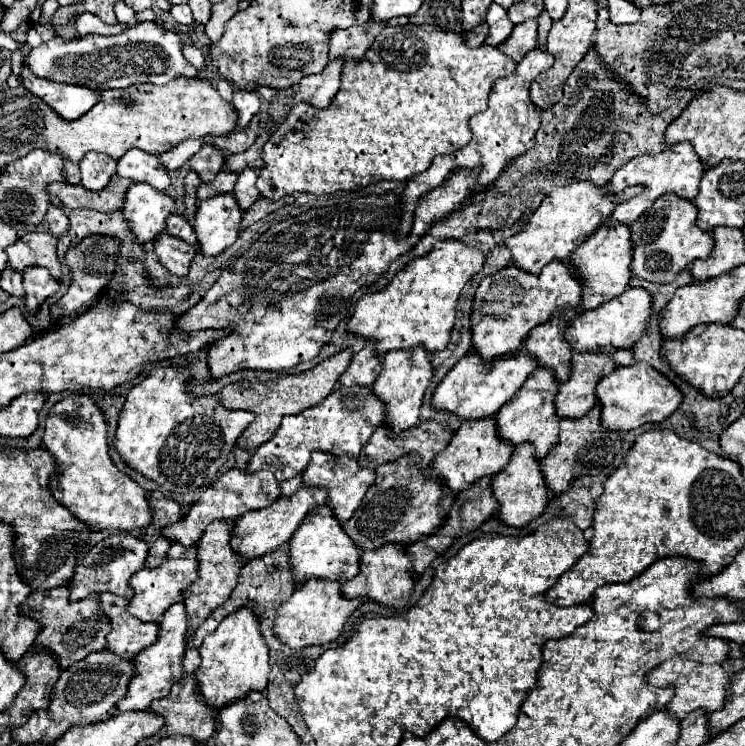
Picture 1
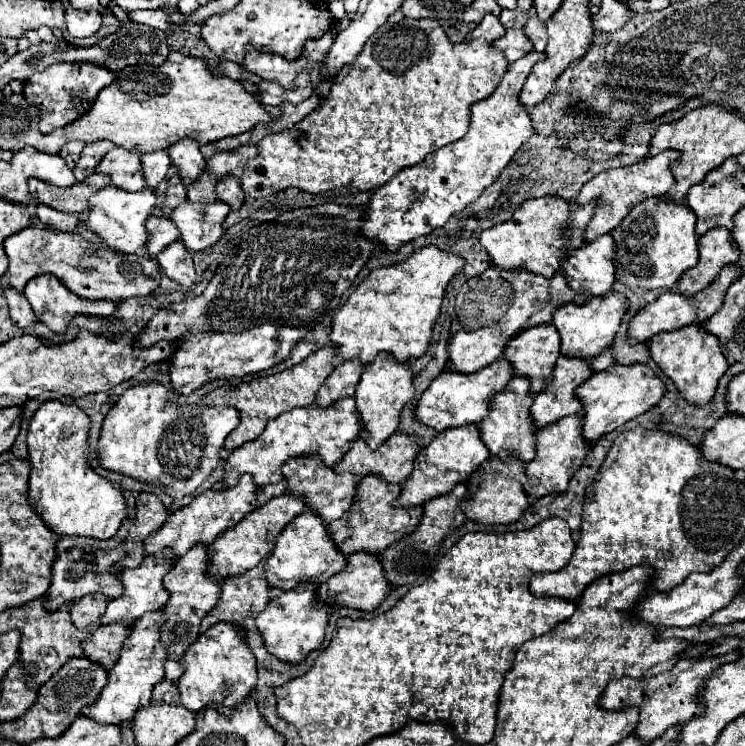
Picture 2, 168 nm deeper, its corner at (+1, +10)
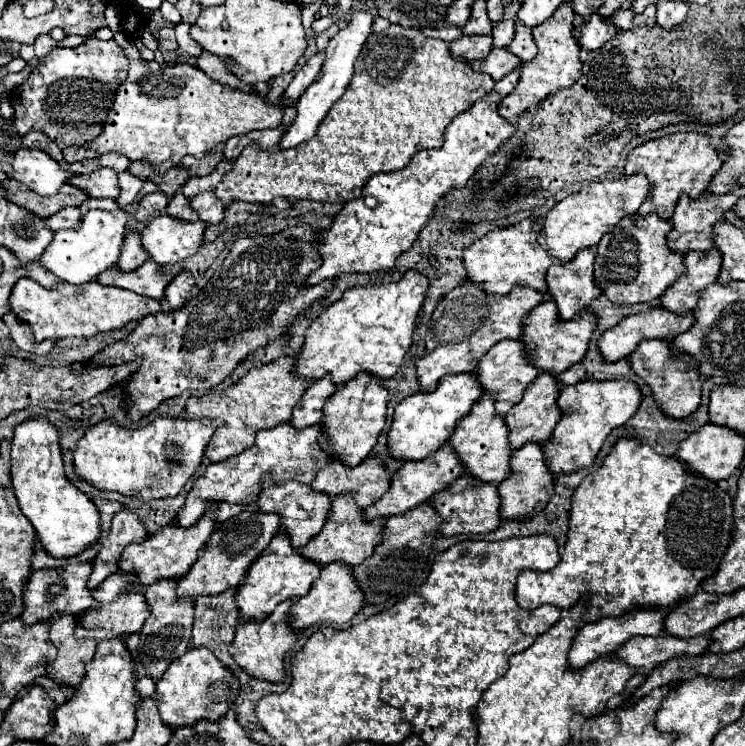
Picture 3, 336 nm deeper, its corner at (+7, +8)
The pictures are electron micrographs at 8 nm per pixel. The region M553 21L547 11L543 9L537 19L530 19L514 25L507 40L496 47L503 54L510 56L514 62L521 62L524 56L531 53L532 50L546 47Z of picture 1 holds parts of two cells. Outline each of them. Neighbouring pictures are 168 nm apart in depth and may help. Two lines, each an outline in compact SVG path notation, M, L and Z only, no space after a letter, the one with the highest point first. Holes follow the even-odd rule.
M543 9L543 12L541 12L540 16L537 17L537 45L539 48L546 47L553 21L554 20L551 20L545 9Z
M530 19L514 25L507 40L496 47L503 54L510 56L514 62L521 62L526 54L539 48L537 45L537 19Z

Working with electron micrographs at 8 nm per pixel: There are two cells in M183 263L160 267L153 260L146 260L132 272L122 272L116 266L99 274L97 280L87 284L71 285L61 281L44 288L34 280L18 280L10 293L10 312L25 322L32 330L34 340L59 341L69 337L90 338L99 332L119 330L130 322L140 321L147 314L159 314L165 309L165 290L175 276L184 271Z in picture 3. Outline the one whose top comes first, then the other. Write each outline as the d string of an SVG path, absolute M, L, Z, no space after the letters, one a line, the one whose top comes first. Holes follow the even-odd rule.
M149 259L132 272L119 271L116 266L110 267L107 271L99 274L98 282L124 288L124 290L130 290L130 292L157 301L164 301L168 284L171 284L172 280L175 280L175 276L184 270L183 263L160 267L160 264L155 264L153 260Z
M24 278L18 280L12 288L9 301L9 311L30 327L34 340L39 343L69 337L90 338L99 332L125 328L130 322L140 321L147 314L159 314L165 309L164 301L104 285L98 279L78 286L61 281L50 288L44 288L34 280Z

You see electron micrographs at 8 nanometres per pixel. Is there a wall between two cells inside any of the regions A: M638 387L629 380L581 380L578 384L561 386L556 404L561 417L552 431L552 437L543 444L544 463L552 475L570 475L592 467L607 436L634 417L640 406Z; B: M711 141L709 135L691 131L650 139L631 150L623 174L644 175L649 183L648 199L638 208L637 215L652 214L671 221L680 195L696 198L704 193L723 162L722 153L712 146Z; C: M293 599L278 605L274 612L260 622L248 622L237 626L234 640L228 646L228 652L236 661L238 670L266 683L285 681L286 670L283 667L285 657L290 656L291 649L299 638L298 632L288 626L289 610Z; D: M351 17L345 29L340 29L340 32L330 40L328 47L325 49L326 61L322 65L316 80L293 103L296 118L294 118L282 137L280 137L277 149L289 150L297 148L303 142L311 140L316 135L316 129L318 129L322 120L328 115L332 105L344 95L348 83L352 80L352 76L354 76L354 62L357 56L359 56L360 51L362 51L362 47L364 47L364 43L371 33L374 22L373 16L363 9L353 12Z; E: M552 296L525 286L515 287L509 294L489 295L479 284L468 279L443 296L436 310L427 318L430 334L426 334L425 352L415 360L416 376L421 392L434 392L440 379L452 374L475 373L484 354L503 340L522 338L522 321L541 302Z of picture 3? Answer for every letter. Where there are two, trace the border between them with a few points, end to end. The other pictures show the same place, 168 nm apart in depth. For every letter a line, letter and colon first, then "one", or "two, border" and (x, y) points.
A: one
B: one
C: one
D: one
E: one

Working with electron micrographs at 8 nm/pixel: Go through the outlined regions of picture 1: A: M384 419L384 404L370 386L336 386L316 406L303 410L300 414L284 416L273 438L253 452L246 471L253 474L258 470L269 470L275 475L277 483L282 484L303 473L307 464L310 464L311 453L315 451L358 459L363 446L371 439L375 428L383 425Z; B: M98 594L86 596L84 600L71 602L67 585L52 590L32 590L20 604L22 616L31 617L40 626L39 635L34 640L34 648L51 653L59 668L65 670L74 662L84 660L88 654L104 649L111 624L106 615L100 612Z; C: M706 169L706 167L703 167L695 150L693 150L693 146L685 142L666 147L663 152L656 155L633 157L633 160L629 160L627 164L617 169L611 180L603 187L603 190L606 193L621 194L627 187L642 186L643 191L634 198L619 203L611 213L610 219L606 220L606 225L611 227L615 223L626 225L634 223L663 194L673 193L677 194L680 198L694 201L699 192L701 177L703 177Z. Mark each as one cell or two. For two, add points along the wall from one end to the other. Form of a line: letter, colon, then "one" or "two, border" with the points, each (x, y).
A: one
B: one
C: one

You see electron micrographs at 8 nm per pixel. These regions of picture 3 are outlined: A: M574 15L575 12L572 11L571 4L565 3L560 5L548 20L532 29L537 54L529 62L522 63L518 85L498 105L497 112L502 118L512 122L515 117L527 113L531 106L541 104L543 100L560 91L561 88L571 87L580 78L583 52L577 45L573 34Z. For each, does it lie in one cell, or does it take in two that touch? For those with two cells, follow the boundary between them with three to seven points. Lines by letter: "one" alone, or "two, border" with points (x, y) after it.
A: one

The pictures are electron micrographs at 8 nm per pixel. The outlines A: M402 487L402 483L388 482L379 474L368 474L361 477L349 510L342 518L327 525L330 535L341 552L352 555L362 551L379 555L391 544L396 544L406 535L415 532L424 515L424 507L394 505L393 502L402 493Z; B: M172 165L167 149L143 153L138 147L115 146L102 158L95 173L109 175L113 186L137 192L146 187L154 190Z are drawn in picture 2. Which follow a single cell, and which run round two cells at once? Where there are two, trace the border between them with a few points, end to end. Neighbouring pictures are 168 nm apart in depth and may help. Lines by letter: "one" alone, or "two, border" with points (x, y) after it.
A: one
B: two, border (143, 153), (140, 160), (147, 186)

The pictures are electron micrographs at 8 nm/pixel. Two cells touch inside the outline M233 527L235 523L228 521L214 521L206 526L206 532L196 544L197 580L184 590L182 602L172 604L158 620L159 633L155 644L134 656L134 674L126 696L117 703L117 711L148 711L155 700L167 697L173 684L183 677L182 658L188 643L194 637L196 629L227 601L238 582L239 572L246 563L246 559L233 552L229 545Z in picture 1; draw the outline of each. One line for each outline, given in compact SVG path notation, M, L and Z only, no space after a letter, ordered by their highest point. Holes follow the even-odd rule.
M214 521L211 525L206 526L206 532L199 539L199 543L196 544L198 576L197 580L194 580L191 586L184 590L182 600L187 612L186 641L188 643L194 637L196 629L199 629L200 625L208 620L208 617L216 608L227 601L235 588L236 582L238 582L239 572L246 563L246 559L233 552L229 545L233 527L235 527L234 522Z
M183 602L172 604L162 618L158 620L159 633L157 640L152 646L134 656L134 674L128 685L126 696L117 703L117 711L148 711L155 700L169 695L171 687L183 677L182 658L188 646L187 612Z

